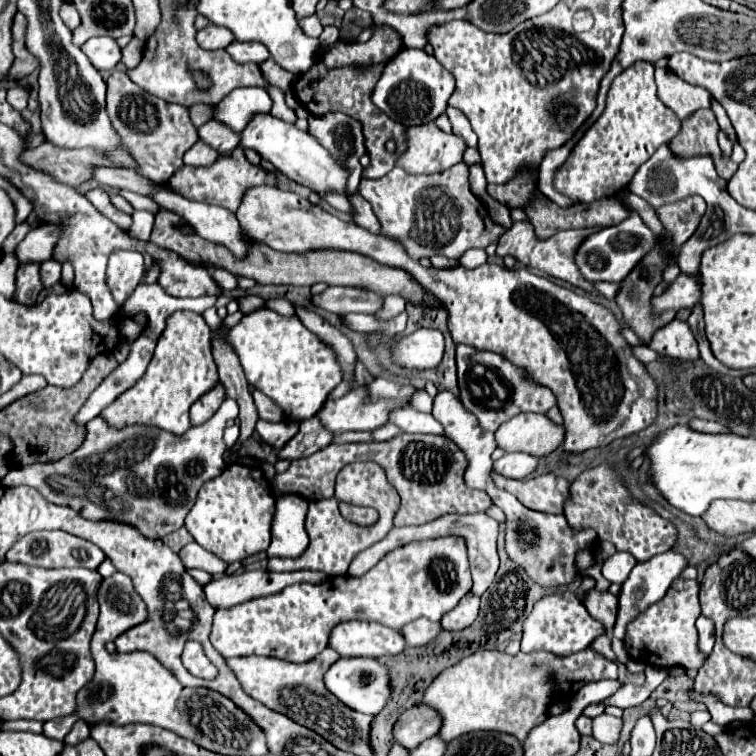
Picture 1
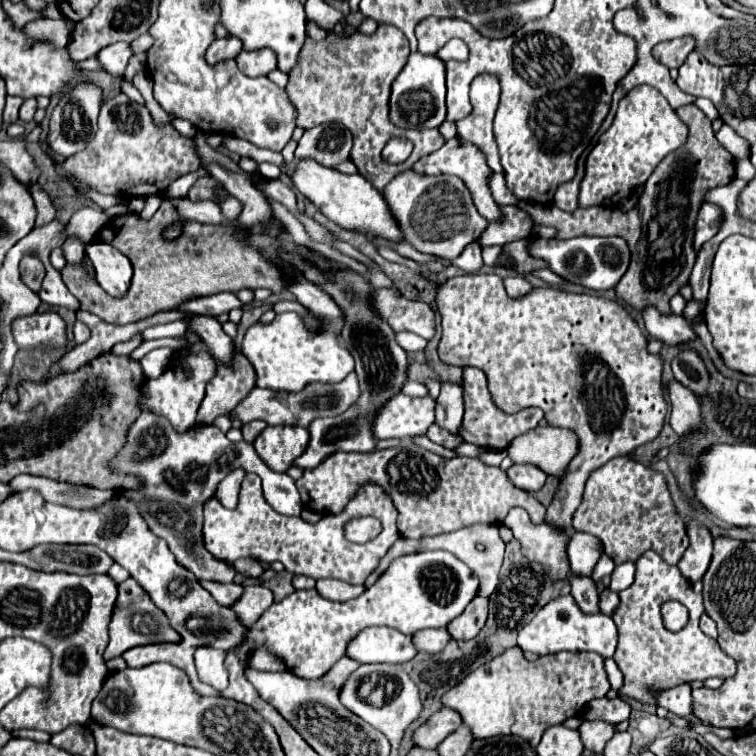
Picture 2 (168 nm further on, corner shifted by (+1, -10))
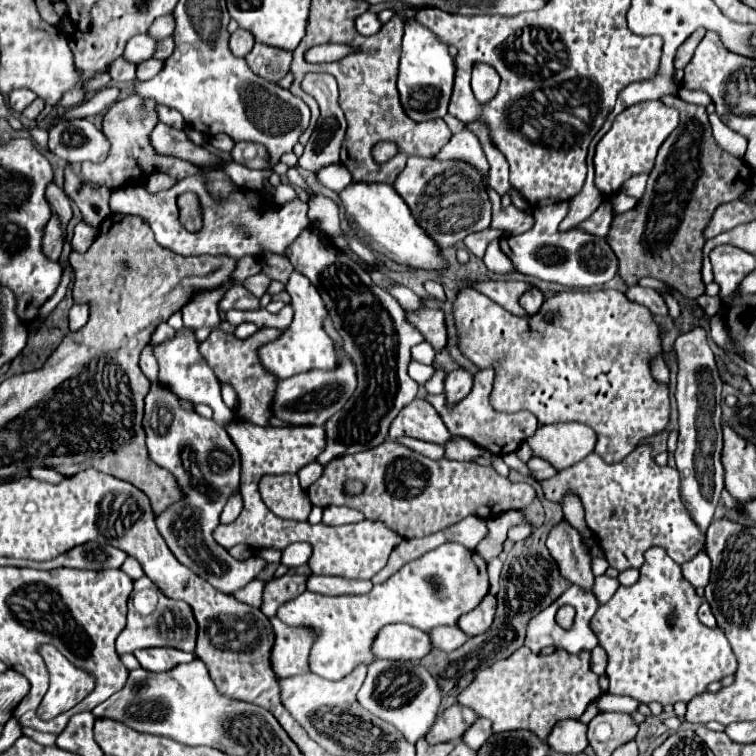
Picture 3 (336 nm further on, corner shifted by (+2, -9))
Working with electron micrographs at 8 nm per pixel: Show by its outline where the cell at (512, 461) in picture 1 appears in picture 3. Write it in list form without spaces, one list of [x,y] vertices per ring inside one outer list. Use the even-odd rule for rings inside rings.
[[[531,457],[531,459],[527,461],[527,467],[529,467],[531,477],[537,479],[537,481],[549,479],[549,477],[553,477],[553,475],[557,473],[557,471],[555,471],[547,461],[543,461],[543,459],[539,459],[539,457]]]

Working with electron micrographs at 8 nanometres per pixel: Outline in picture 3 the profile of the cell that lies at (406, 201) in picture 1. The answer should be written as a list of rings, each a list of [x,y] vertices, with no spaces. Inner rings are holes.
[[[411,157],[401,175],[395,179],[393,189],[409,203],[419,227],[437,239],[441,249],[449,249],[463,241],[467,235],[483,231],[491,223],[491,203],[477,169],[463,161],[435,161]]]

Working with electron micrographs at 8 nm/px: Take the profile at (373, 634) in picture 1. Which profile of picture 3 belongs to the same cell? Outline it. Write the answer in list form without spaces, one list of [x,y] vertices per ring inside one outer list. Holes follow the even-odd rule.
[[[385,625],[373,641],[373,655],[377,659],[413,661],[431,651],[429,633],[411,625]]]

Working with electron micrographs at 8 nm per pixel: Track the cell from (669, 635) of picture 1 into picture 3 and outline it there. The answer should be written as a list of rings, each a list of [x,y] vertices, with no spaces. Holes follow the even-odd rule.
[[[651,547],[645,553],[645,563],[639,569],[641,577],[631,587],[619,587],[617,593],[599,607],[591,621],[591,629],[599,637],[599,645],[609,655],[607,677],[609,693],[627,695],[639,703],[657,701],[661,705],[673,705],[677,701],[689,701],[693,695],[705,691],[705,687],[721,677],[733,675],[737,671],[737,659],[731,651],[731,645],[721,629],[709,629],[697,619],[697,609],[703,599],[695,593],[693,585],[681,575],[681,567],[669,559],[659,547]],[[675,613],[677,621],[673,627],[667,625],[667,615]]]

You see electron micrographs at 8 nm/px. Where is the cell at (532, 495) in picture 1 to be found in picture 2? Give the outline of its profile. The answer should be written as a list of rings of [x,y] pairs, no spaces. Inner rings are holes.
[[[408,444],[406,448],[398,446],[374,450],[368,454],[336,452],[320,466],[304,470],[304,476],[296,484],[304,506],[320,514],[338,514],[366,482],[376,482],[388,492],[398,510],[398,530],[404,538],[438,536],[476,522],[502,524],[508,510],[514,506],[524,508],[534,524],[542,524],[546,514],[546,506],[540,504],[530,492],[514,486],[500,468],[486,466],[476,458],[472,460],[458,456],[444,460],[442,456],[416,444]]]

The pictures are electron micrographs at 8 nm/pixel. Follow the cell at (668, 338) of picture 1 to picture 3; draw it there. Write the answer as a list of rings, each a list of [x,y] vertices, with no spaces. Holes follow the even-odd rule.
[[[633,285],[627,289],[625,293],[629,299],[645,305],[653,315],[661,315],[661,317],[669,317],[669,309],[667,309],[667,303],[665,299],[655,291],[655,289],[647,289],[647,287],[639,287],[639,285]]]

